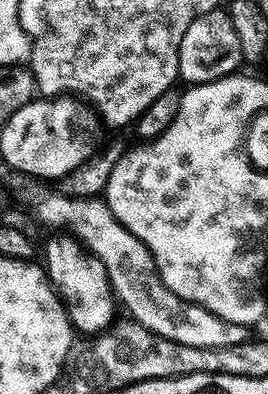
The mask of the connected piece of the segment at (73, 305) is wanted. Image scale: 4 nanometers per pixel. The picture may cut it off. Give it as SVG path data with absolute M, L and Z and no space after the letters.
M53 234L53 237L45 244L43 267L50 284L53 285L57 295L61 298L62 304L65 306L65 313L69 315L69 320L78 333L89 332L88 334L96 334L104 331L110 324L114 323L113 304L115 305L115 297L113 288L109 284L109 275L105 269L105 264L95 253L88 251L75 235Z

